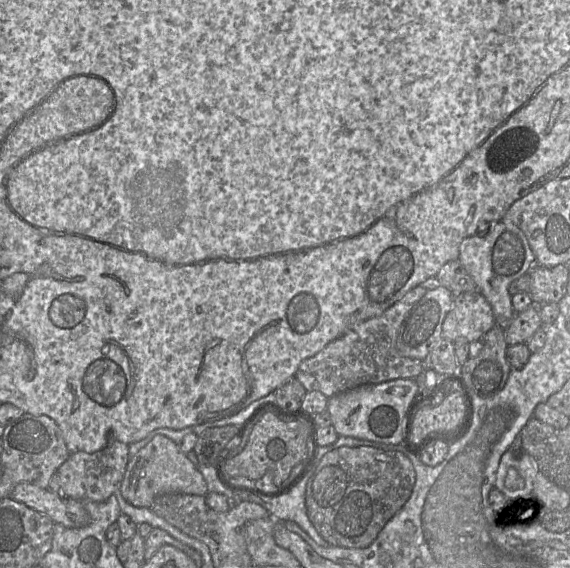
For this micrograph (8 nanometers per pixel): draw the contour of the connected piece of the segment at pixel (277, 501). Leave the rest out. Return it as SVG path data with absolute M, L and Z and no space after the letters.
M308 478L302 480L287 494L263 497L264 507L277 521L290 520L297 523L320 546L332 546L319 534L308 518L305 506L307 480Z

